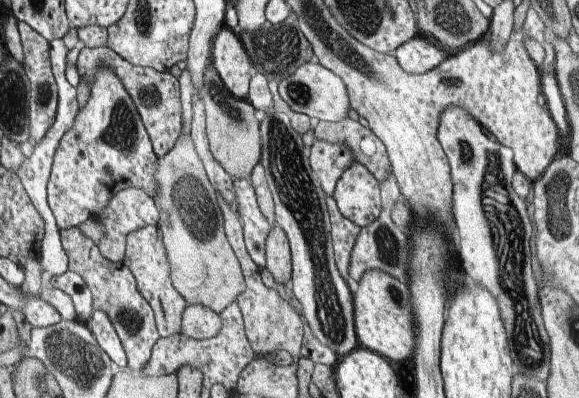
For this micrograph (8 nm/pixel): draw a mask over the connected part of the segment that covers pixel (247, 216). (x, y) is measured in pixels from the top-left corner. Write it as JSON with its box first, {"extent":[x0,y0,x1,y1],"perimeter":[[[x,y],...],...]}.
{"extent":[232,179,272,267],"perimeter":[[[232,179],[234,195],[238,201],[237,212],[242,225],[243,239],[250,258],[265,267],[265,242],[272,225],[260,211],[257,198],[249,179]]]}

